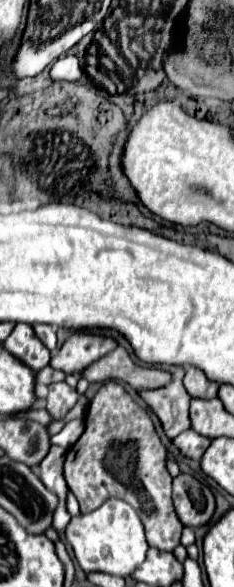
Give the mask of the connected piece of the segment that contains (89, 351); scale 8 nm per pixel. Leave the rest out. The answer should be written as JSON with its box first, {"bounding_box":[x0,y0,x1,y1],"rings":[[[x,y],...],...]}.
{"bounding_box":[51,332,117,374],"rings":[[[73,332],[61,350],[51,358],[51,366],[65,374],[81,374],[91,362],[107,356],[117,348],[117,342],[109,336],[87,332]]]}

